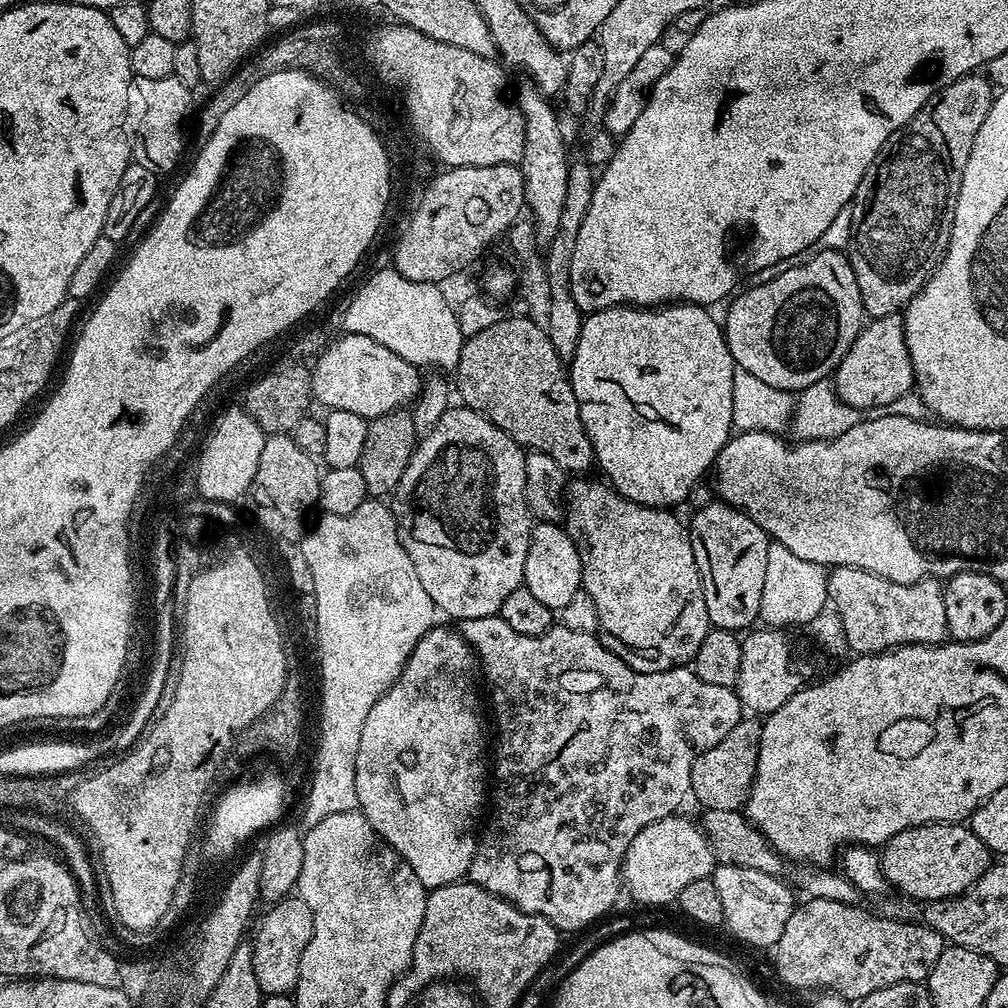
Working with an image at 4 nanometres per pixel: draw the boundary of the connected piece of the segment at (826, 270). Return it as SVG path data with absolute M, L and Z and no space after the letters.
M834 248L816 251L804 258L809 260L801 259L796 262L801 264L793 263L788 266L793 268L785 267L777 276L770 278L770 282L752 284L744 293L741 291L731 301L733 304L728 308L728 317L722 320L724 337L737 368L754 374L754 378L766 386L793 394L799 394L806 386L831 377L866 323L864 299L847 255Z

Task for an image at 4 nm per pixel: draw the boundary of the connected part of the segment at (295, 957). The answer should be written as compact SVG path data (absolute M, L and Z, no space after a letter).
M299 898L277 900L269 908L272 909L261 918L256 941L251 941L250 947L254 978L258 978L260 991L273 996L288 994L295 989L302 962L302 950L306 950L306 942L310 942L312 915L310 906L306 906L306 902Z

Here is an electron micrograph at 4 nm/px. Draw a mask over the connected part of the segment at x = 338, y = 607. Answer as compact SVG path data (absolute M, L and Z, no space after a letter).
M369 498L354 514L321 515L316 529L298 544L308 556L320 592L325 677L324 704L318 710L320 745L312 768L312 789L304 804L308 828L318 826L330 814L357 811L354 774L366 714L398 679L417 642L437 623L436 604L426 594L410 554L398 538L393 509L384 503L383 499Z

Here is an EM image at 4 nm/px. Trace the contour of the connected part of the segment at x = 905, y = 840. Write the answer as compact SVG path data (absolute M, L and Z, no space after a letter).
M964 822L907 828L887 840L880 852L880 869L884 871L889 885L900 891L897 893L917 902L960 896L974 886L974 882L978 882L978 878L982 878L993 863L993 853Z

